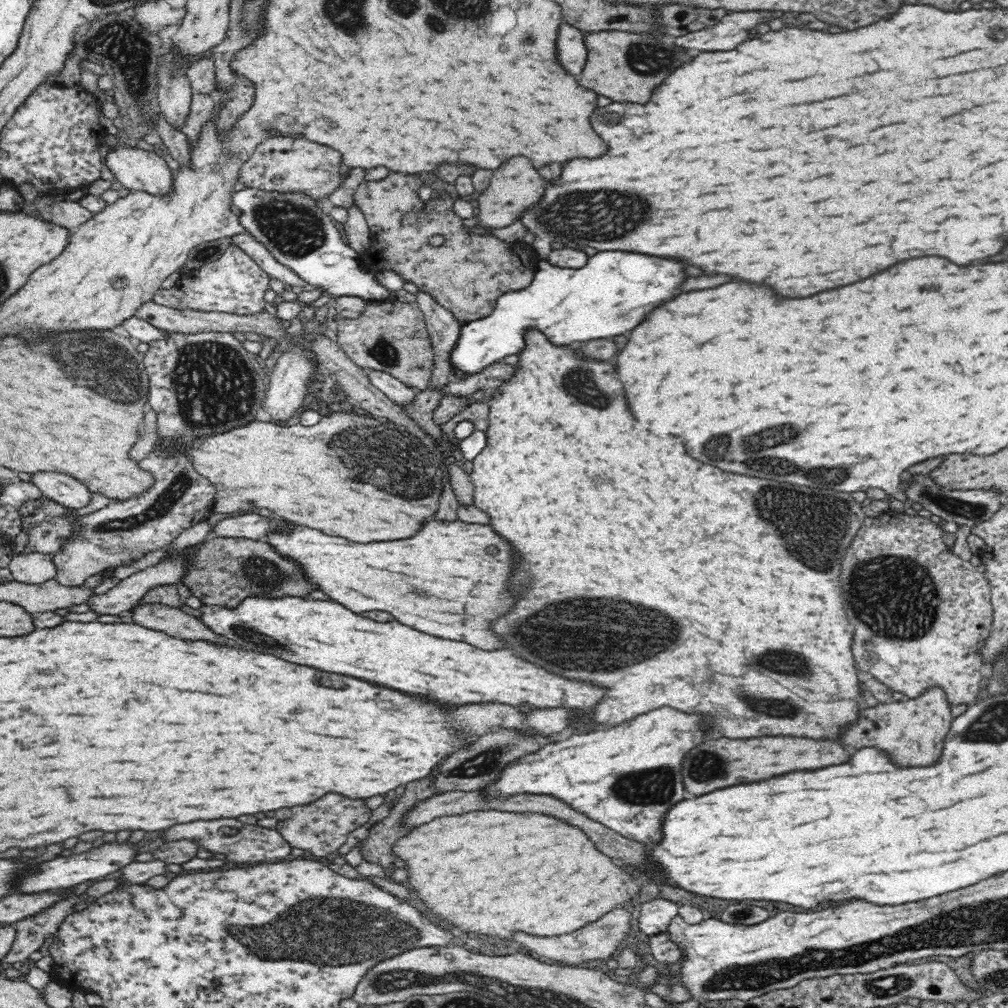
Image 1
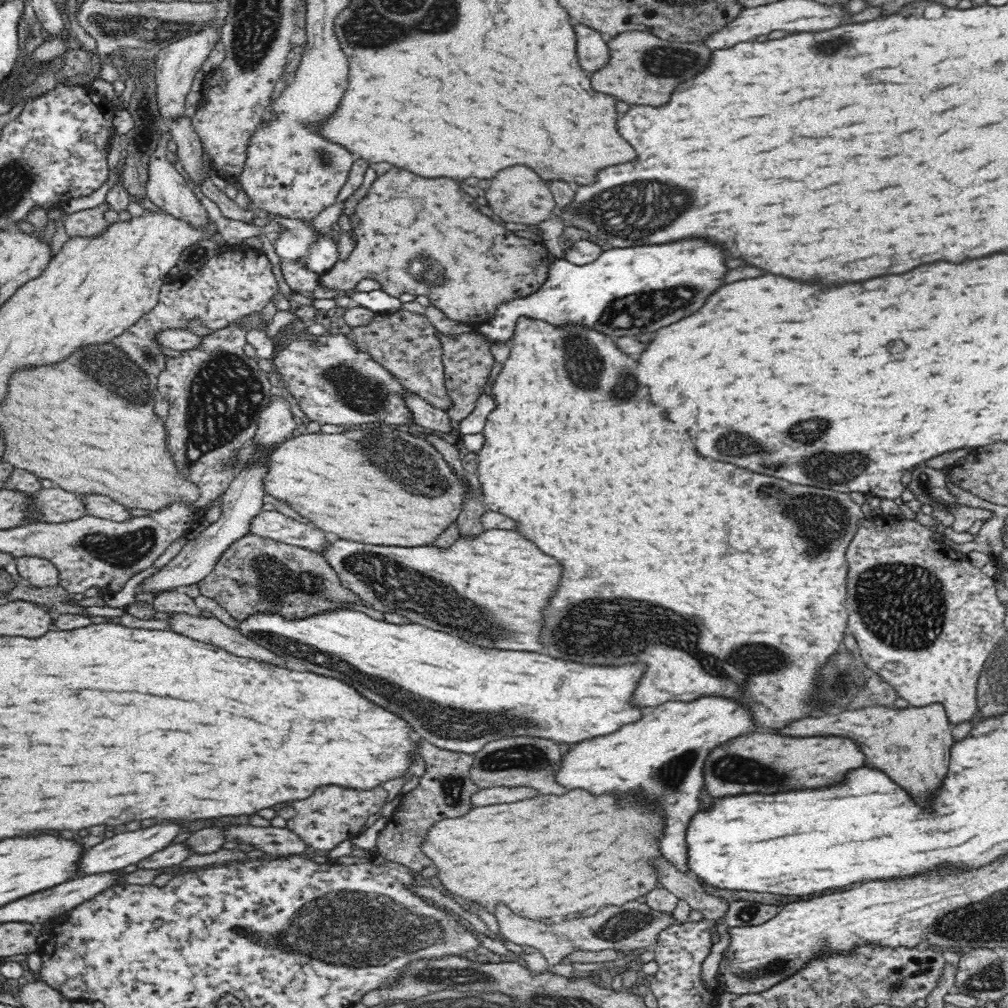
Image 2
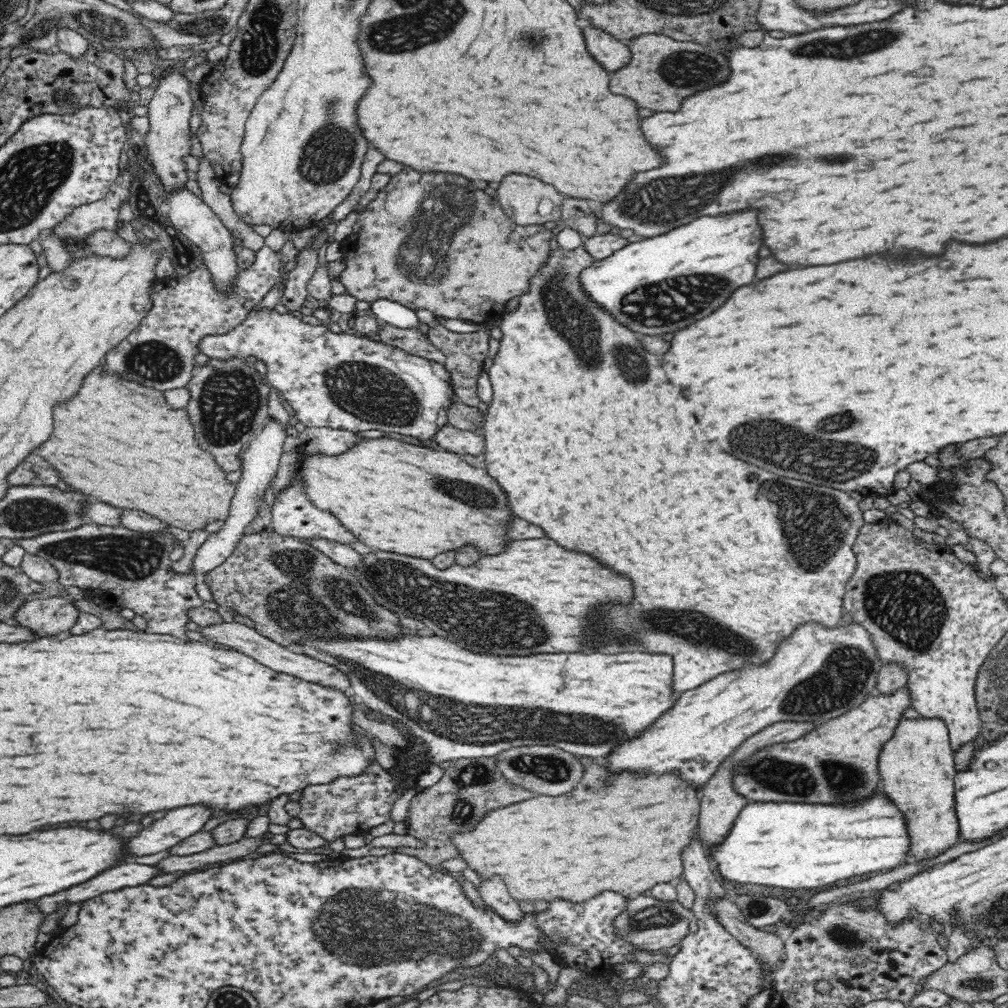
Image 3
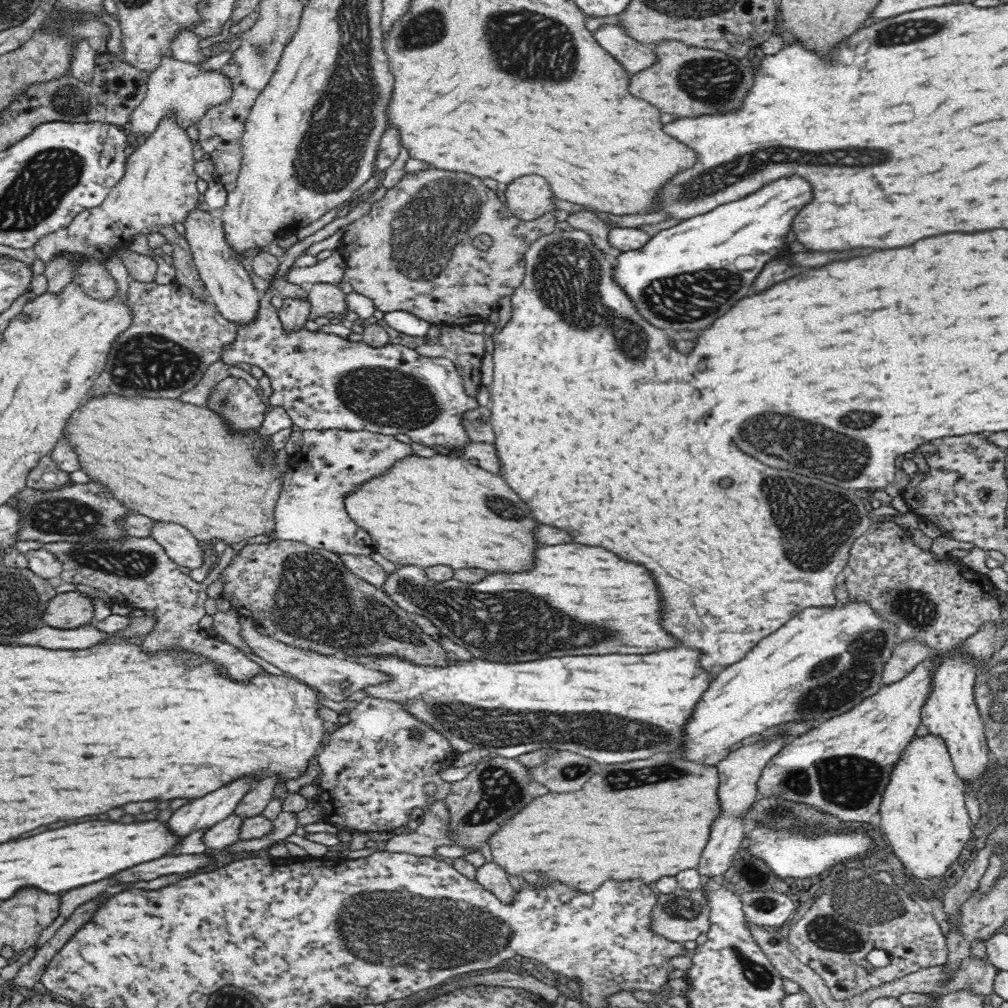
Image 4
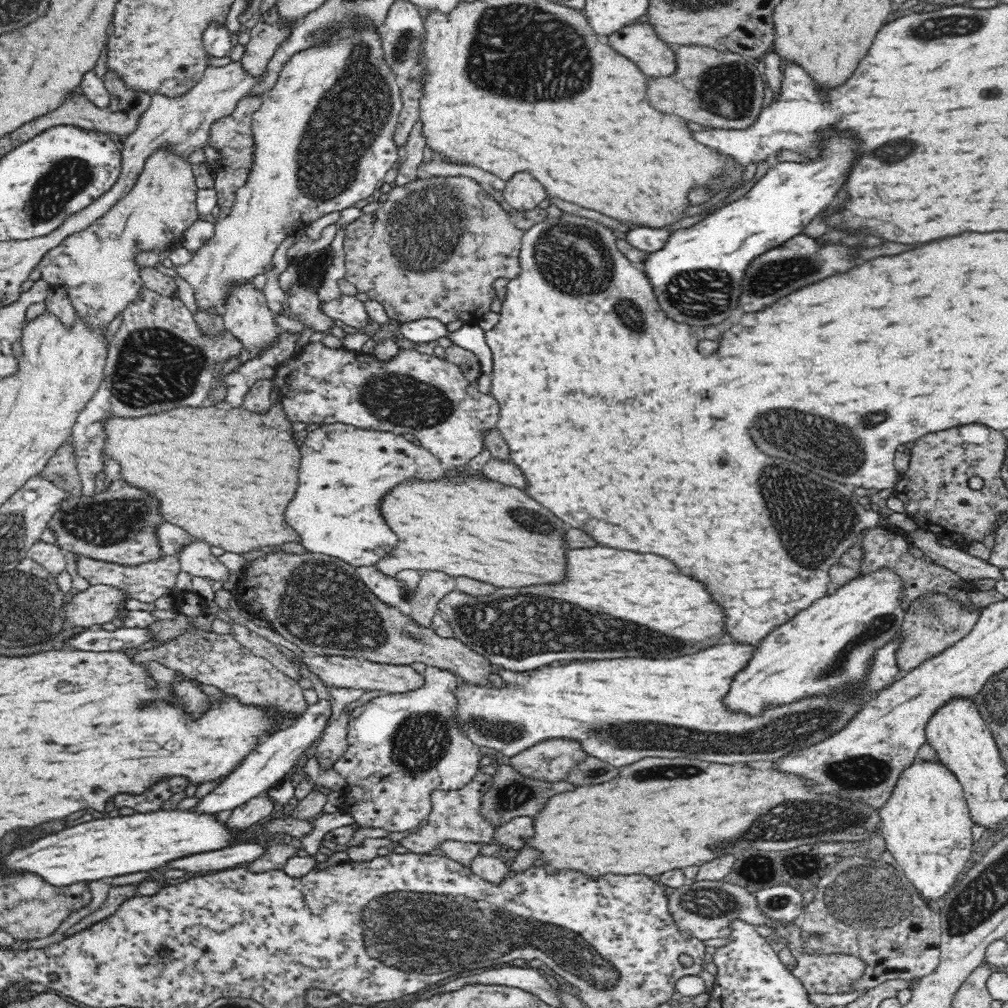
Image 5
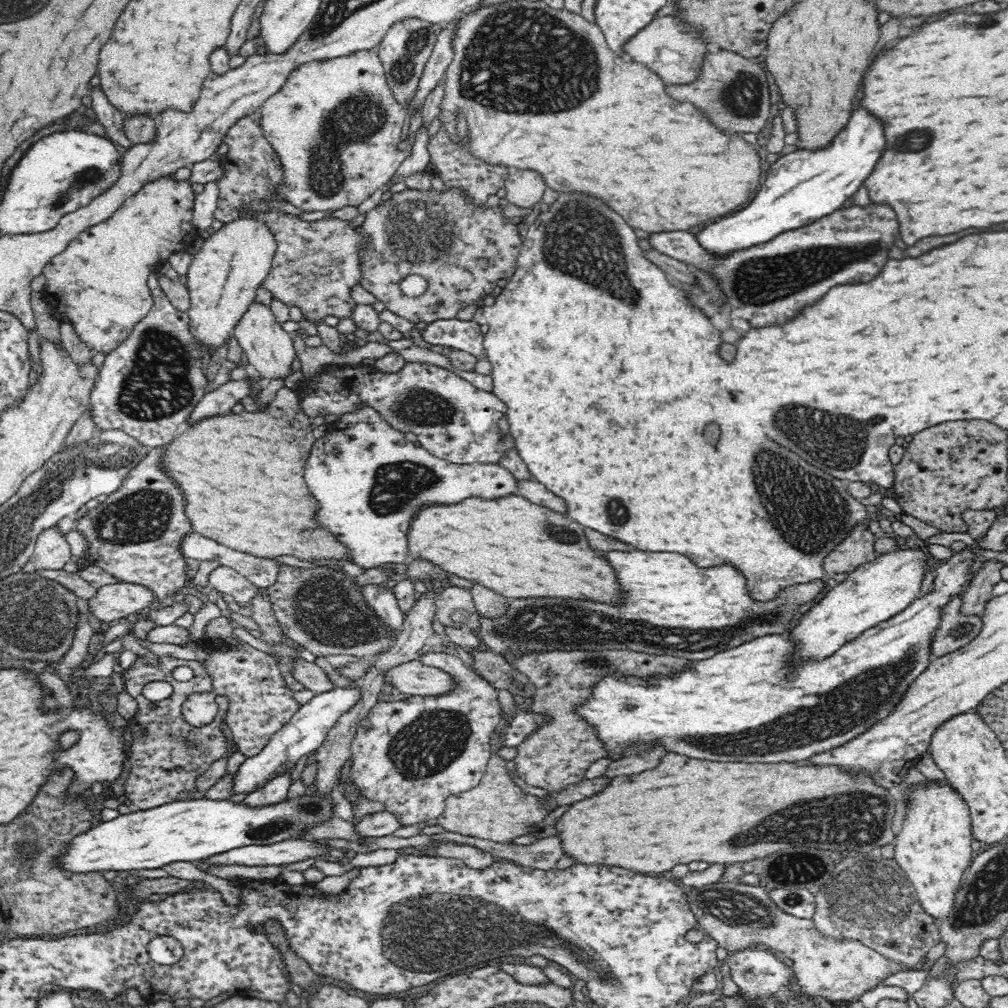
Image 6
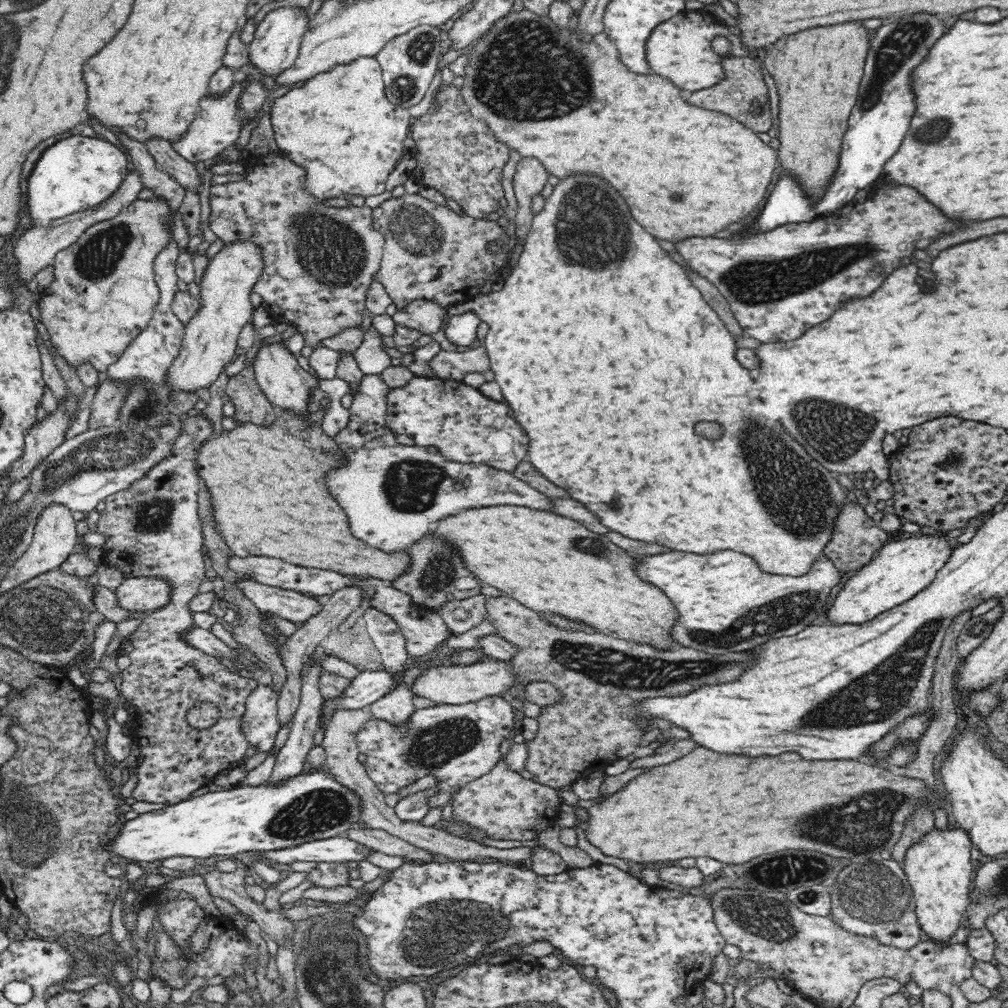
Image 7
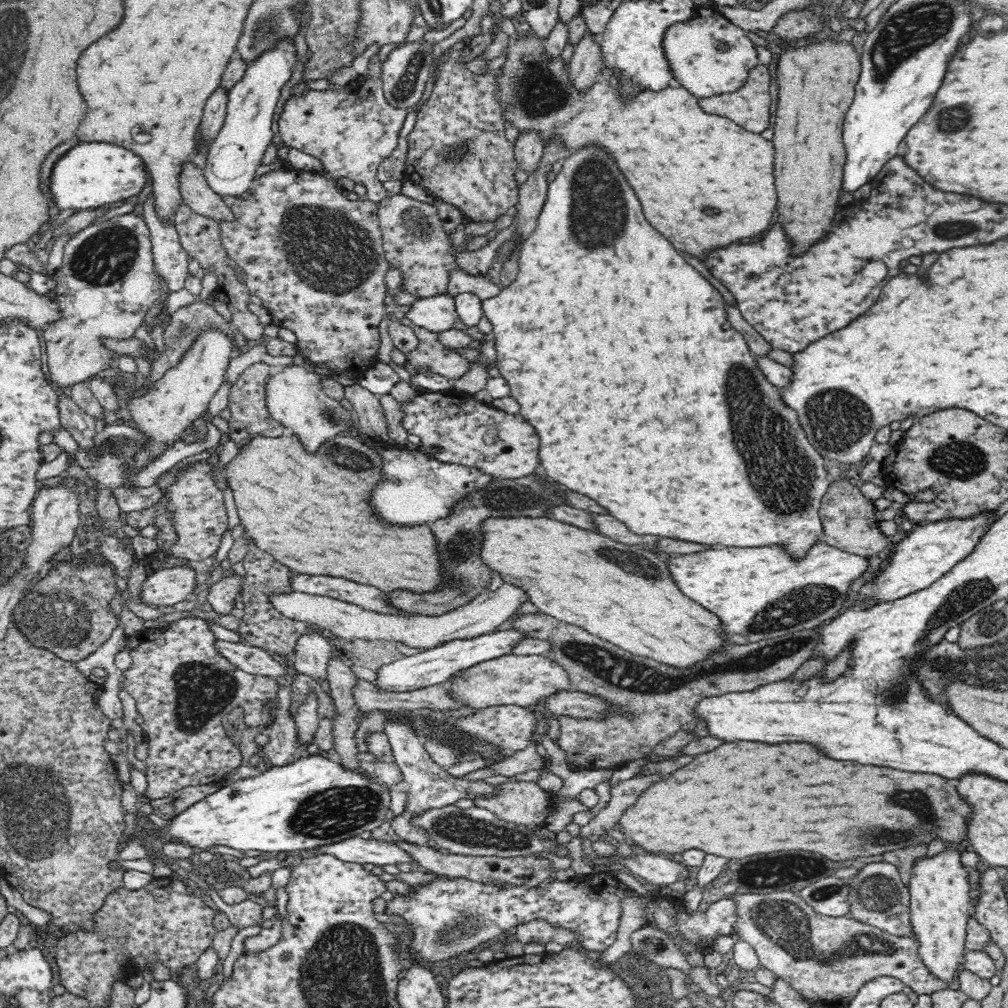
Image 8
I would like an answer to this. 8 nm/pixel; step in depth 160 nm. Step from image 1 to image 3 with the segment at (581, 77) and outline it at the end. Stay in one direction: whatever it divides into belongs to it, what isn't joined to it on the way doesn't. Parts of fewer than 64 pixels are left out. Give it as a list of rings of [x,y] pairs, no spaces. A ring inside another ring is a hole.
[[[640,34],[627,41],[630,49],[630,62],[626,66],[610,72],[608,86],[610,92],[628,96],[638,102],[638,106],[670,112],[678,110],[682,98],[696,94],[708,86],[714,86],[728,78],[730,66],[726,62],[726,53],[698,44],[680,42],[663,34]]]

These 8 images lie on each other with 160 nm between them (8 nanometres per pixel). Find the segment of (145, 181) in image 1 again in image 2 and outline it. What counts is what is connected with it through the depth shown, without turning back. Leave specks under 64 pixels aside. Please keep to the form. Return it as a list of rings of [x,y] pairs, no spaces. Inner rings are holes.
[[[162,140],[152,156],[148,158],[148,180],[146,180],[146,196],[162,211],[188,221],[192,226],[202,226],[209,222],[209,215],[198,198],[188,187],[186,180],[180,175],[173,164],[166,158],[166,141]]]

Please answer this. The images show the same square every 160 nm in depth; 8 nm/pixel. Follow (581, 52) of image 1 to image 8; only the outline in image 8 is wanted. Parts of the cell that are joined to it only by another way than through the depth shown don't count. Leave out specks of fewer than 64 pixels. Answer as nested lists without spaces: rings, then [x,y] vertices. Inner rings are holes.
[[[696,7],[690,14],[690,18],[684,20],[684,22],[676,22],[676,24],[666,28],[662,38],[662,49],[664,49],[664,57],[668,61],[668,67],[670,67],[677,86],[686,88],[699,98],[708,98],[708,96],[714,96],[714,94],[724,94],[738,90],[742,86],[742,82],[746,82],[746,79],[748,79],[748,72],[751,68],[759,64],[754,43],[746,37],[744,29],[736,26],[718,10],[710,7]],[[718,42],[726,42],[729,50],[718,51],[715,47]]]

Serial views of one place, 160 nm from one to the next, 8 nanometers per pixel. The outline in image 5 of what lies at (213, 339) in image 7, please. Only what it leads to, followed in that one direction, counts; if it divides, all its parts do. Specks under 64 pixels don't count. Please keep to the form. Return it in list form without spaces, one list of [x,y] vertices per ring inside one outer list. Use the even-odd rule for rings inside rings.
[[[347,19],[334,24],[332,30],[326,32],[326,38],[322,42],[316,42],[314,46],[306,46],[304,50],[292,54],[290,60],[282,66],[278,81],[274,84],[274,87],[263,94],[262,104],[258,106],[253,114],[251,133],[252,139],[254,139],[254,142],[252,142],[254,158],[252,158],[250,174],[248,174],[245,184],[236,190],[233,205],[230,206],[230,214],[214,225],[213,237],[207,242],[207,245],[202,245],[195,251],[193,259],[190,259],[185,265],[170,267],[178,276],[182,276],[191,284],[195,292],[196,305],[201,306],[206,312],[210,312],[212,308],[223,310],[224,300],[226,300],[228,292],[232,290],[230,286],[250,282],[258,274],[266,273],[266,266],[272,262],[272,255],[276,252],[276,248],[282,244],[282,240],[286,240],[288,236],[296,234],[300,230],[304,230],[309,224],[327,214],[361,205],[371,200],[373,196],[382,194],[382,178],[386,176],[386,172],[390,168],[393,168],[394,162],[398,158],[398,147],[396,147],[396,143],[392,138],[403,106],[403,100],[400,97],[403,83],[392,73],[392,69],[386,62],[377,28],[369,26],[369,24],[362,24],[364,28],[361,28],[357,22],[351,22],[351,20]]]

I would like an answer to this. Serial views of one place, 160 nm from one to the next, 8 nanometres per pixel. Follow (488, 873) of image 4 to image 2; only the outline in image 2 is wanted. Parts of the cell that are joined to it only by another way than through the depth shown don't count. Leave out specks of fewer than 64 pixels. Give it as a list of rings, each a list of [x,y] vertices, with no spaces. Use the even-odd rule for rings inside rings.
[[[636,901],[626,902],[622,906],[606,906],[596,913],[553,922],[550,925],[520,918],[514,912],[510,912],[506,906],[496,906],[496,918],[498,918],[502,935],[508,941],[520,947],[533,947],[544,956],[549,968],[562,963],[566,956],[576,951],[612,950],[629,953],[634,952],[635,949],[652,949],[656,945],[658,934],[675,924],[671,914],[661,914],[651,910],[646,903]]]

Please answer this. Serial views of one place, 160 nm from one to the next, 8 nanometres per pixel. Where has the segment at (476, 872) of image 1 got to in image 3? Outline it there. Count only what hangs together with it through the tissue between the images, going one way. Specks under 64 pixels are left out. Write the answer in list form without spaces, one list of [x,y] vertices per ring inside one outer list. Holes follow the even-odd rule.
[[[572,754],[584,766],[584,774],[580,782],[566,794],[560,796],[546,796],[535,794],[532,798],[528,798],[516,804],[508,804],[490,810],[482,816],[482,820],[472,828],[472,830],[462,830],[450,836],[450,841],[456,849],[458,849],[458,857],[462,856],[468,864],[468,868],[472,868],[474,872],[480,874],[482,880],[488,880],[494,876],[500,876],[506,886],[508,892],[514,900],[518,902],[532,902],[532,900],[546,900],[546,903],[552,902],[572,902],[582,903],[588,902],[594,896],[598,896],[600,892],[606,890],[616,892],[624,896],[627,900],[635,895],[641,895],[646,890],[650,890],[653,886],[660,883],[673,883],[682,875],[682,862],[680,862],[680,850],[690,842],[692,834],[696,832],[698,826],[698,812],[700,812],[700,798],[696,796],[698,792],[694,790],[694,786],[690,786],[688,782],[682,782],[678,774],[665,775],[632,775],[632,773],[620,773],[619,775],[608,775],[604,765],[602,765],[602,757],[588,758],[588,756],[578,756]]]

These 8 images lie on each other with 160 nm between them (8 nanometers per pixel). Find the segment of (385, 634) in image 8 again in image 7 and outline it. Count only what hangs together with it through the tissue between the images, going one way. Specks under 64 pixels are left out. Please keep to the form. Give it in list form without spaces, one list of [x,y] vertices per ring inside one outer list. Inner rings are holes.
[[[240,577],[234,582],[243,596],[261,612],[272,612],[290,622],[306,622],[320,612],[321,602],[298,591],[278,588]]]

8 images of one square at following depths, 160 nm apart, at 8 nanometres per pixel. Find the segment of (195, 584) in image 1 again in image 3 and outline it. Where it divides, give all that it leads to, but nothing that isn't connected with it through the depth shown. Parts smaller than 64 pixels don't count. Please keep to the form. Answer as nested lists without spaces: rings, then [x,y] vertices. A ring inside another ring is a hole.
[[[271,529],[244,534],[238,541],[232,555],[215,570],[205,574],[204,581],[209,587],[211,598],[218,605],[228,606],[250,618],[254,630],[282,646],[306,638],[306,636],[400,636],[399,616],[380,606],[374,597],[362,587],[348,568],[334,562],[316,548],[298,541],[295,537],[282,536]]]

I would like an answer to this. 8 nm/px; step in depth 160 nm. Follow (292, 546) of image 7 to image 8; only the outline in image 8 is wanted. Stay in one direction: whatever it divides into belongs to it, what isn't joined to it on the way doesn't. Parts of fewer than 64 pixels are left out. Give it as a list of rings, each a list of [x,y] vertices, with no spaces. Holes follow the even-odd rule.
[[[286,432],[280,437],[254,436],[250,441],[238,447],[238,455],[228,464],[226,464],[221,472],[224,474],[227,486],[234,494],[239,524],[243,527],[242,536],[245,543],[249,545],[254,543],[259,550],[270,554],[277,562],[280,562],[284,567],[310,576],[326,575],[336,576],[358,582],[360,584],[368,584],[375,586],[386,593],[392,590],[411,590],[412,592],[428,592],[428,590],[436,590],[441,586],[442,571],[440,571],[439,555],[436,553],[436,538],[430,532],[428,526],[418,526],[418,528],[396,528],[396,526],[386,526],[384,522],[376,520],[376,516],[372,514],[370,506],[368,506],[368,498],[371,491],[375,488],[378,482],[381,482],[382,475],[380,470],[382,462],[377,452],[370,448],[367,442],[361,441],[359,438],[350,438],[338,436],[328,440],[318,448],[316,453],[310,453],[306,450],[302,441],[292,432]]]

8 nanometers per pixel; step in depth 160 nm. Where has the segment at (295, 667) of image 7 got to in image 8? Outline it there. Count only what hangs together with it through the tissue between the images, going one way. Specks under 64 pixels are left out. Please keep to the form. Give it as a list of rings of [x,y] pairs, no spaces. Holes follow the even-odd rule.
[[[292,711],[286,715],[276,715],[267,731],[269,741],[261,747],[266,754],[265,763],[271,763],[274,767],[286,766],[295,758],[296,727]]]

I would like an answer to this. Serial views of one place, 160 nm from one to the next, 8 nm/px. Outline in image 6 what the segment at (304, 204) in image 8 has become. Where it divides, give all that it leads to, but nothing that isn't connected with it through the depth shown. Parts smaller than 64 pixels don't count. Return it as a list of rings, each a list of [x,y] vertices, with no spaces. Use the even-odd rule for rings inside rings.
[[[260,110],[246,114],[230,126],[222,138],[222,143],[228,145],[228,151],[226,157],[222,159],[223,177],[216,181],[219,199],[214,217],[223,223],[232,223],[244,217],[245,214],[252,215],[252,212],[240,212],[240,208],[254,200],[272,199],[272,193],[270,193],[272,184],[278,184],[282,180],[282,165],[278,165],[278,155],[262,135],[260,118]],[[284,212],[260,213],[262,221],[274,233],[277,249],[267,278],[262,282],[273,298],[282,300],[287,306],[298,306],[306,320],[322,322],[326,316],[336,316],[338,319],[350,317],[350,310],[357,302],[350,297],[350,288],[358,286],[360,282],[360,257],[359,251],[364,251],[365,240],[358,234],[357,228],[351,228],[348,222],[338,218],[318,220],[318,222],[302,222],[297,216],[284,214]]]

